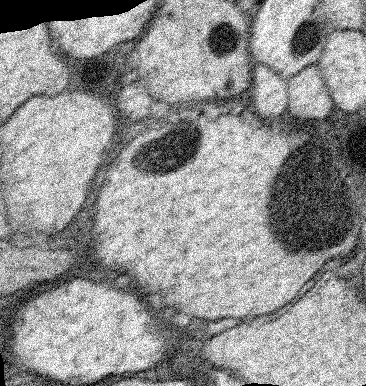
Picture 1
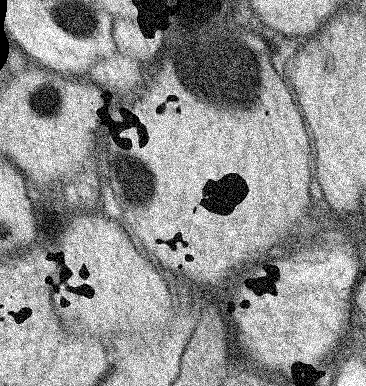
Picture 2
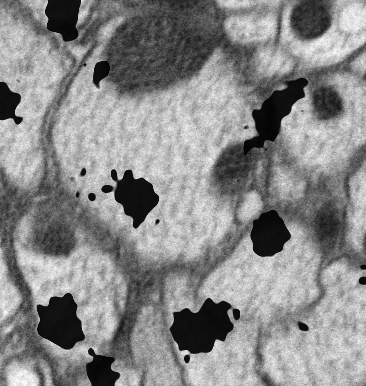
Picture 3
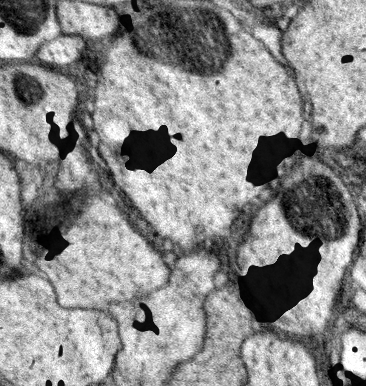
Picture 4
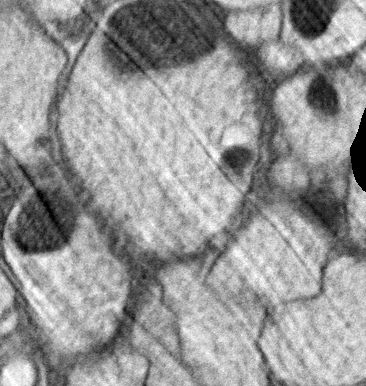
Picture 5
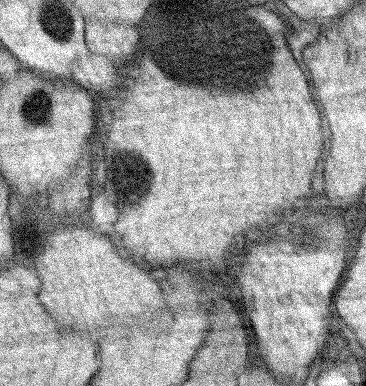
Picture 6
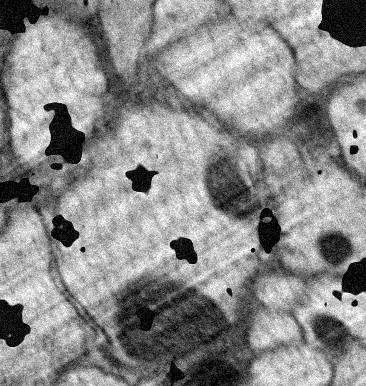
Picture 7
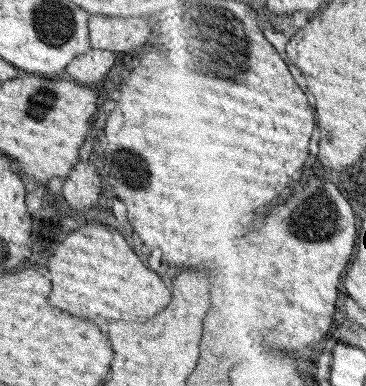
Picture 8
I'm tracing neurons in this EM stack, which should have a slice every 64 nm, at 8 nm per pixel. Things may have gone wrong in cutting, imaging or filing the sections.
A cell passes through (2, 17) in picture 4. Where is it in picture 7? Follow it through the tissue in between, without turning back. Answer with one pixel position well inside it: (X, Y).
(341, 319)

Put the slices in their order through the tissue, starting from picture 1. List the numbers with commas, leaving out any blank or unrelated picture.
1, 7, 2, 6, 3, 8, 5, 4

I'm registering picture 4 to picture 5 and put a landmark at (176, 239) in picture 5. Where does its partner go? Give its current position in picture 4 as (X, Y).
(197, 236)

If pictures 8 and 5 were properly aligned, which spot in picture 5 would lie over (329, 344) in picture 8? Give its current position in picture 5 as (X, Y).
(37, 359)

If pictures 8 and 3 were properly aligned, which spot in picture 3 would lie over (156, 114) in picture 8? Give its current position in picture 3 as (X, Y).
(215, 106)

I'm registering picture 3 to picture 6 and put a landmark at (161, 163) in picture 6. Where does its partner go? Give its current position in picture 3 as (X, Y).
(203, 166)

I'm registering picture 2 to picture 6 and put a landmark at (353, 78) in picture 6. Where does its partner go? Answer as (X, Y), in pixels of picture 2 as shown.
(330, 84)

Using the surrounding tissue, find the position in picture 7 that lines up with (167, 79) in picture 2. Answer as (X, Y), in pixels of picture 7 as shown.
(231, 305)

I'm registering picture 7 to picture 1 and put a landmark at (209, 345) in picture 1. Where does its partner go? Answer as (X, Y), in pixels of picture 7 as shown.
(30, 206)

